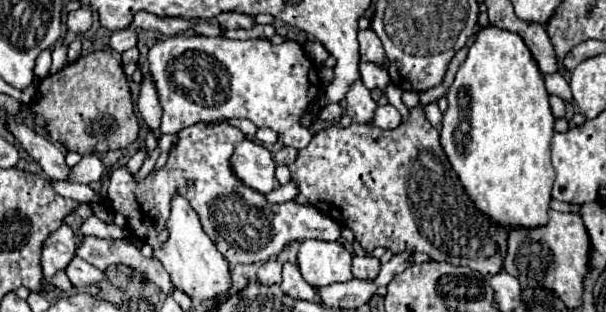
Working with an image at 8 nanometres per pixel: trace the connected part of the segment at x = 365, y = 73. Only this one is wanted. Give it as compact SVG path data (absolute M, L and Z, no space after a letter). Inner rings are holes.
M361 62L359 64L359 72L361 72L361 80L365 84L367 90L385 90L389 86L389 74L385 68L373 64L373 62Z

